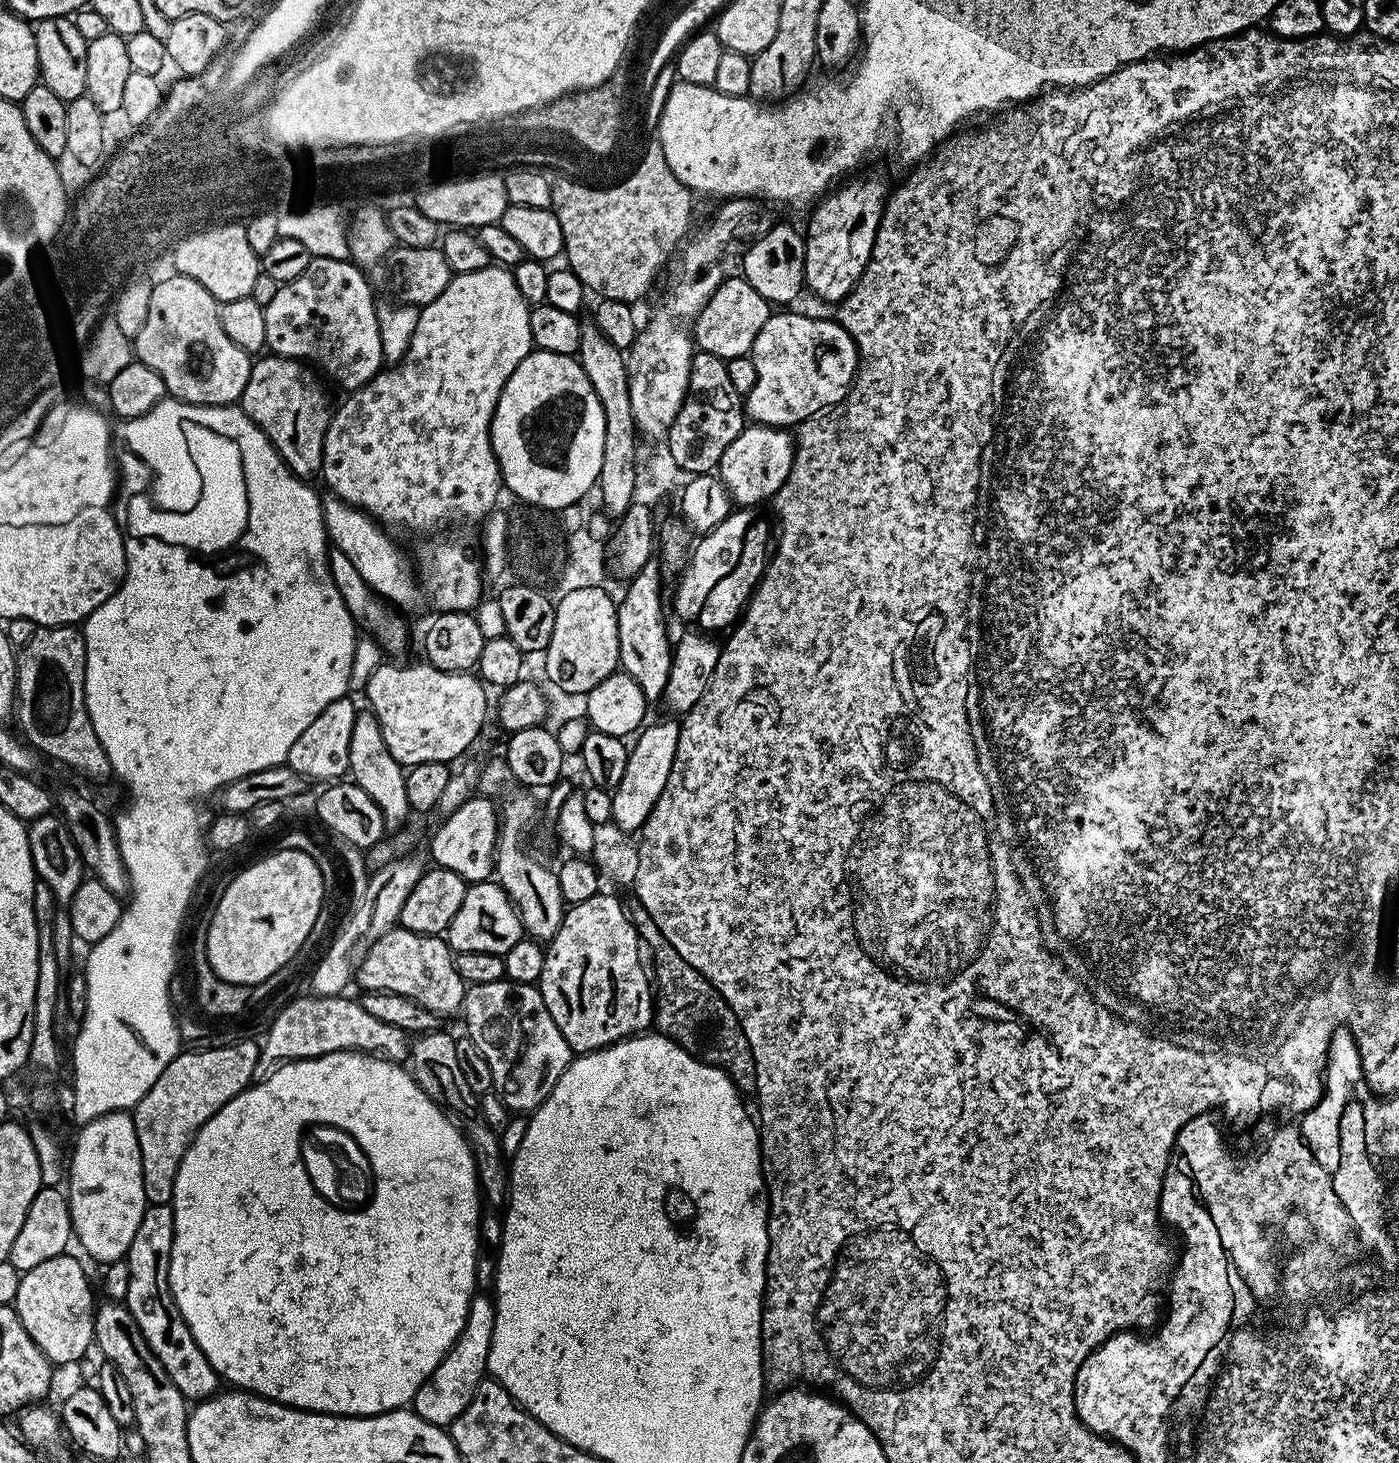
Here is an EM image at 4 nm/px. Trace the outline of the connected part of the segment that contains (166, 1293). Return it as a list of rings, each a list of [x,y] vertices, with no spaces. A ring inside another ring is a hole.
[[[148,1204],[142,1214],[142,1222],[129,1246],[126,1259],[130,1266],[130,1290],[126,1290],[123,1303],[130,1310],[146,1346],[154,1350],[154,1358],[162,1362],[162,1370],[170,1374],[170,1382],[178,1386],[180,1393],[189,1402],[206,1400],[217,1395],[222,1378],[210,1366],[206,1354],[194,1342],[186,1318],[178,1310],[170,1290],[170,1258],[174,1246],[174,1214],[171,1204]]]

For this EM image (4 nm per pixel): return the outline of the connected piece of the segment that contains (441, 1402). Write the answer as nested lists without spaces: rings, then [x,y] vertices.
[[[487,1295],[473,1296],[462,1334],[452,1344],[446,1358],[439,1364],[432,1377],[415,1389],[412,1410],[416,1416],[430,1422],[431,1425],[449,1427],[459,1414],[465,1412],[470,1399],[477,1392],[481,1381],[485,1379],[496,1311],[493,1301],[484,1296]]]

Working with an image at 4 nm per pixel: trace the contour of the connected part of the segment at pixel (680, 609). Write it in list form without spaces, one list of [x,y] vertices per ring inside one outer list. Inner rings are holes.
[[[740,506],[732,510],[727,518],[720,524],[714,526],[712,531],[701,535],[690,552],[681,578],[678,590],[674,596],[674,612],[682,620],[695,621],[708,597],[708,593],[713,590],[715,584],[730,574],[738,564],[741,557],[743,545],[750,539],[763,539],[771,541],[774,532],[766,528],[761,530],[757,522],[763,520],[764,516],[760,513],[761,509],[756,506]]]

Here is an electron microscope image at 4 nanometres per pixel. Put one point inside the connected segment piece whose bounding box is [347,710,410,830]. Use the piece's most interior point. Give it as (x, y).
(371, 767)

